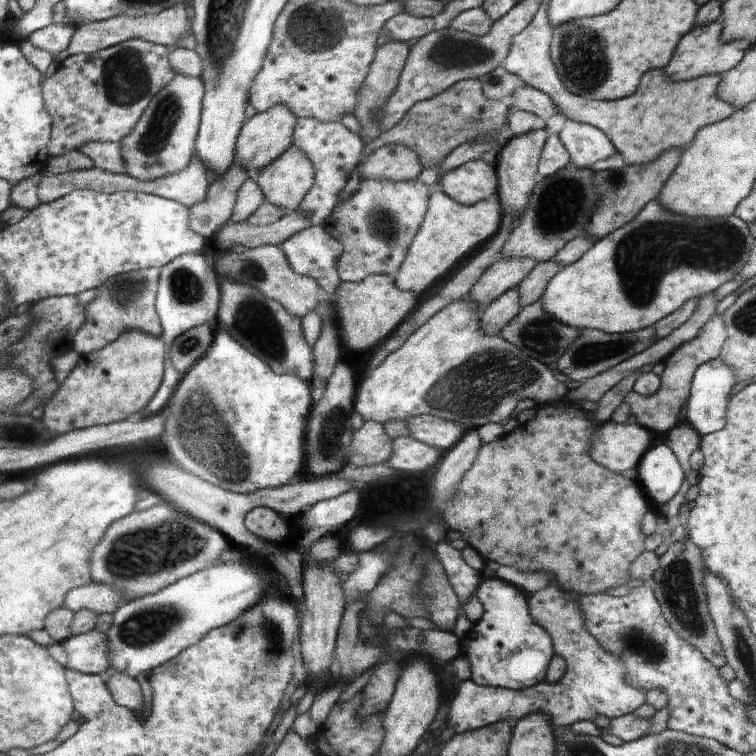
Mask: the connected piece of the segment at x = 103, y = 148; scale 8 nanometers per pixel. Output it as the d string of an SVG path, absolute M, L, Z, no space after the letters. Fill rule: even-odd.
M90 141L84 143L79 150L92 157L99 169L113 173L128 173L121 142Z

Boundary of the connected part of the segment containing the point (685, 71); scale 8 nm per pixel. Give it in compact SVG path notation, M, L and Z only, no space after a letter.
M716 19L710 24L696 25L683 36L682 41L678 44L671 62L663 69L665 75L669 79L681 81L704 75L723 75L726 71L738 66L752 47L752 42L750 39L723 41L722 34L723 24L720 19Z

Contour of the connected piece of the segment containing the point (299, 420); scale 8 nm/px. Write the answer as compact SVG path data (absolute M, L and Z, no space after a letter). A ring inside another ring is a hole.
M216 324L216 340L215 344L211 348L211 351L198 363L194 368L184 376L186 380L183 380L178 387L178 390L171 398L172 404L172 418L167 424L167 431L162 438L162 444L164 444L164 450L182 466L183 469L190 470L198 476L204 477L204 480L219 486L227 491L232 491L240 494L252 494L253 492L260 491L262 489L273 489L286 485L286 482L290 482L296 472L302 470L302 462L304 462L304 422L306 422L306 416L310 412L310 404L312 404L312 398L310 398L310 388L308 384L304 382L304 379L294 374L284 374L272 371L264 360L260 360L259 357L252 353L249 349L245 349L239 341L237 341L231 334L229 334L222 326Z

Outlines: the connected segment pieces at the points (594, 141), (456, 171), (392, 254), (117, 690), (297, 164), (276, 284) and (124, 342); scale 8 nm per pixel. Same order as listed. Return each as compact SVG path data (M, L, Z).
M567 119L557 134L578 168L589 168L616 153L614 142L599 128L588 123Z
M474 159L442 173L436 187L452 197L452 200L471 205L492 195L499 185L498 181L496 172L486 162Z
M364 177L360 181L360 188L349 198L340 201L331 212L331 216L322 224L336 240L343 243L342 258L338 260L339 276L343 281L359 281L372 273L396 276L410 244L418 234L422 218L426 218L426 202L428 200L428 186L419 181L395 181L388 179Z
M113 668L113 670L106 675L107 683L111 689L111 693L121 705L127 706L132 710L142 712L146 698L142 692L142 686L135 676L123 670Z
M292 147L253 177L273 205L292 210L300 208L315 184L315 174L316 168L309 156Z
M264 245L242 253L231 251L224 253L220 259L216 259L216 263L213 263L215 268L220 269L221 275L256 287L266 298L277 300L289 315L301 319L318 306L317 280L314 277L296 273L279 245Z
M134 329L98 352L81 355L59 394L44 408L45 425L60 435L125 421L130 414L144 410L158 394L165 381L168 354L162 336Z

